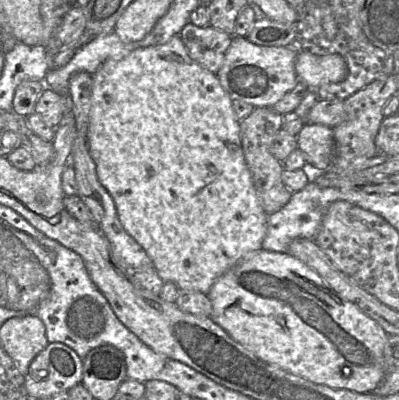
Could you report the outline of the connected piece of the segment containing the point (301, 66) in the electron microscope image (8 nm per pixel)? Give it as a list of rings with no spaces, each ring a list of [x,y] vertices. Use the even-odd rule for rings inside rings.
[[[306,50],[298,51],[295,71],[299,82],[304,83],[309,91],[316,93],[321,85],[341,82],[348,75],[346,61],[341,55],[318,56]]]

